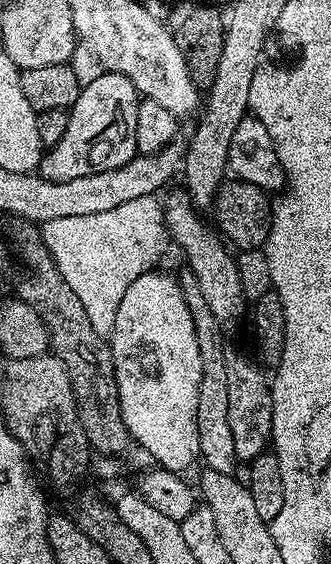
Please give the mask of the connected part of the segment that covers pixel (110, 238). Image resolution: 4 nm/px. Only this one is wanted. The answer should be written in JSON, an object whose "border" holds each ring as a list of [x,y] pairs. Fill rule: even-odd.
{"border":[[[155,195],[136,197],[115,209],[105,209],[103,213],[57,217],[55,221],[42,224],[41,234],[61,277],[65,277],[69,289],[73,289],[81,305],[85,305],[85,313],[89,313],[89,321],[93,321],[93,329],[105,337],[110,336],[113,321],[117,321],[117,308],[121,305],[121,297],[125,297],[125,289],[129,289],[129,285],[133,285],[144,271],[152,270],[167,243],[169,247],[167,222],[163,220],[163,208]]]}

